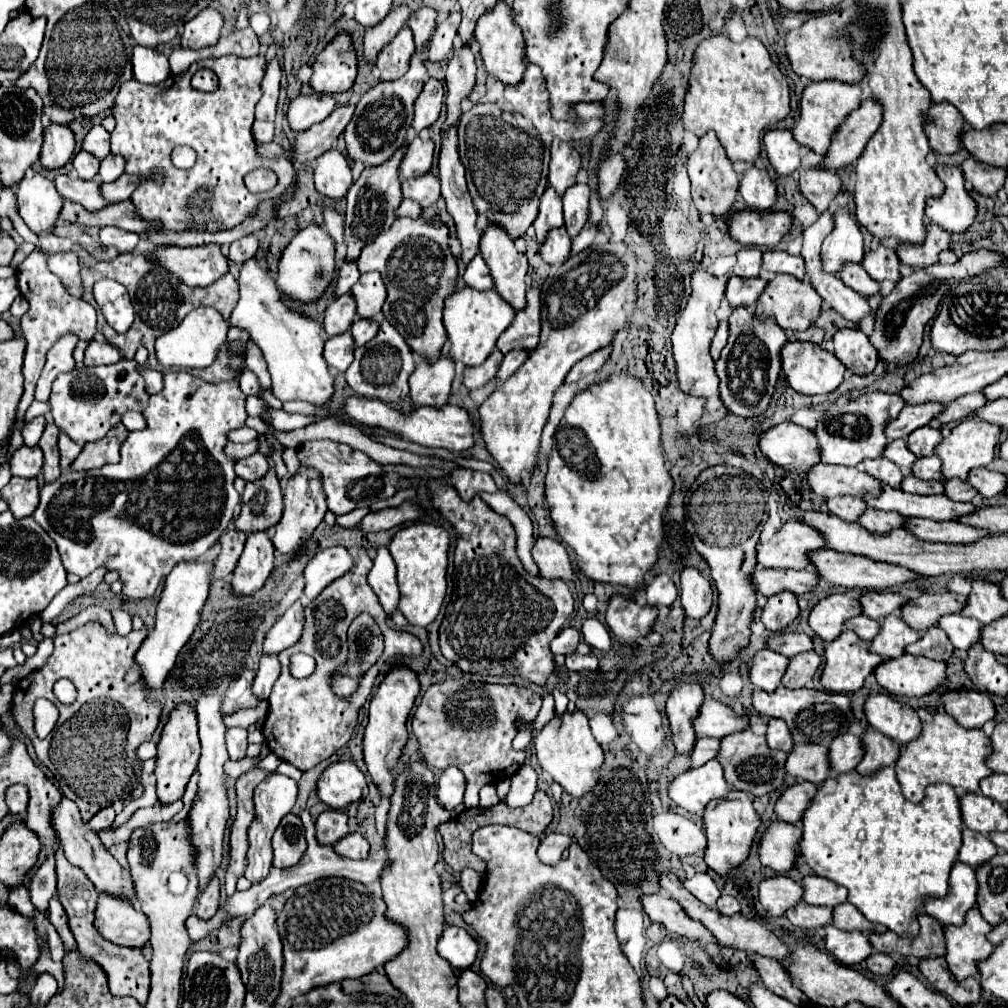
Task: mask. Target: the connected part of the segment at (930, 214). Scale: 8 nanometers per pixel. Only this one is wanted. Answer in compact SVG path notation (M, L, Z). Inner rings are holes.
M937 166L937 176L945 182L943 198L927 202L925 216L947 232L965 232L977 216L977 204L965 188L963 172L955 166Z

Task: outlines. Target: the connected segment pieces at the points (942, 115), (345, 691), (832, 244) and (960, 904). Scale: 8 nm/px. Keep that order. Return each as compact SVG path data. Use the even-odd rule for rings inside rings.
M931 104L927 112L927 126L925 126L929 144L937 154L955 154L961 148L961 134L965 132L965 120L955 110L955 106Z
M359 614L347 632L347 642L349 642L349 658L347 662L337 668L331 674L331 690L339 698L351 696L365 672L377 662L377 658L383 652L383 634L377 622L367 614Z
M847 208L835 212L835 230L825 238L821 260L823 272L837 276L847 262L863 260L863 234Z
M957 862L955 870L951 870L951 894L947 894L947 898L929 900L925 910L945 926L961 926L965 914L977 904L977 888L975 870Z

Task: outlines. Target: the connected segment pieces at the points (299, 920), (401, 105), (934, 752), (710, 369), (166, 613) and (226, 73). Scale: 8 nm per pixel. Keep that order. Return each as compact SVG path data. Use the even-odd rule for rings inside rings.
M321 878L295 890L295 894L285 902L285 908L277 916L277 930L283 942L285 956L283 992L279 994L277 1006L291 1006L295 996L303 996L315 986L341 982L345 978L361 978L363 974L369 974L399 956L409 942L407 930L399 922L391 922L385 916L385 910L387 906L381 896L369 894L369 890L361 882L345 878Z
M413 54L411 66L405 76L393 82L379 82L375 88L363 94L351 122L345 128L345 146L351 160L363 162L365 166L379 166L389 160L399 146L405 144L405 134L413 122L413 104L423 90L425 76L427 70L423 60Z
M937 712L937 714L933 714L931 722L923 722L923 730L921 730L919 738L915 738L915 742L905 744L905 748L899 754L899 762L895 762L893 768L897 772L905 798L919 804L925 798L925 788L931 784L937 784L937 782L951 784L953 788L961 788L963 792L979 792L979 782L993 774L985 764L989 756L991 756L991 738L985 736L983 730L963 728L961 724L957 724L957 720L953 716L949 716L945 712Z
M699 268L693 272L693 280L691 280L693 292L691 292L689 304L683 310L683 314L679 316L677 326L671 334L679 388L685 394L699 396L699 398L711 398L711 396L719 394L719 378L715 374L715 364L709 354L709 344L711 344L711 338L715 336L715 330L717 330L715 312L717 312L721 298L725 294L725 284L727 284L727 278L715 278Z
M187 562L175 566L171 574L165 580L165 588L161 594L161 602L157 606L157 622L155 630L145 638L137 652L137 664L143 672L143 680L147 682L149 690L155 690L163 686L169 670L175 666L175 658L179 650L187 644L189 636L193 634L195 626L199 624L199 610L203 608L211 584L211 566L213 564L199 564L199 562Z
M223 56L217 60L195 62L187 74L169 76L167 82L155 86L143 86L129 80L121 86L113 116L117 120L111 132L111 152L121 154L127 160L127 174L151 174L161 172L163 182L145 180L131 196L143 218L149 222L163 222L165 232L191 230L229 230L243 222L247 214L255 212L255 206L265 198L277 198L295 180L295 168L289 160L277 158L275 162L259 158L255 154L255 140L251 126L255 120L255 104L261 98L261 80L265 76L265 56L239 58ZM209 68L217 74L219 86L215 92L201 92L191 86L191 78L197 70ZM175 146L191 146L197 152L197 162L191 170L179 170L171 162L171 150ZM255 168L269 168L277 174L277 186L251 194L243 184L247 172Z

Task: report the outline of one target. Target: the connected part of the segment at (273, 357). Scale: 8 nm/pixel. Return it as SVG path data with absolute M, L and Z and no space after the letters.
M257 258L243 262L239 272L239 304L231 314L229 324L249 332L249 338L259 346L267 362L273 388L271 392L281 400L305 400L315 406L325 406L335 388L329 366L323 360L323 338L321 324L309 316L291 310L285 304L285 296L271 278L267 266L259 266Z

